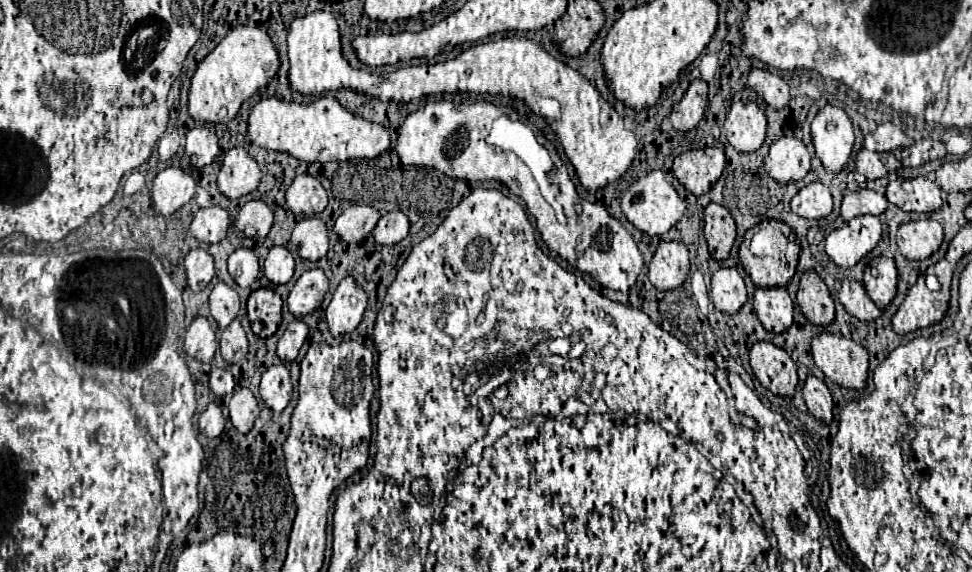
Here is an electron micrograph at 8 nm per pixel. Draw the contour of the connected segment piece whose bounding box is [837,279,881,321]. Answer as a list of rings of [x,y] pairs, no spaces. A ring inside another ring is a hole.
[[[845,279],[841,283],[841,289],[839,289],[839,301],[843,303],[845,311],[855,315],[859,321],[871,321],[871,319],[877,319],[879,317],[879,307],[871,301],[871,297],[867,295],[865,287],[857,281],[849,281]]]

